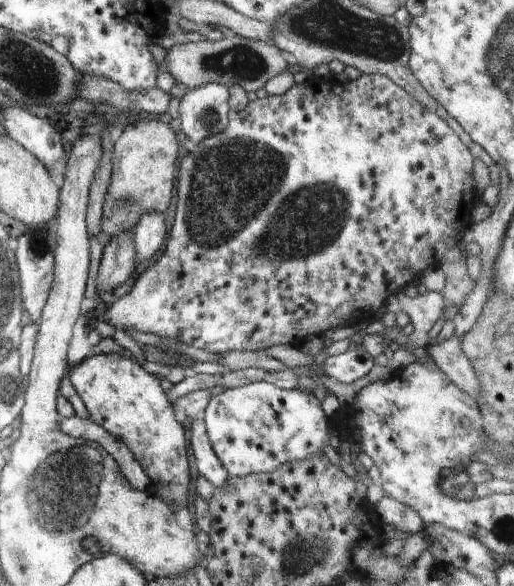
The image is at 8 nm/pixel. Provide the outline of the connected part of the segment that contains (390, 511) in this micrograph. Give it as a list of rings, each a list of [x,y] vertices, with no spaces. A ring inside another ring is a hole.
[[[387,495],[376,504],[376,511],[385,524],[402,533],[414,535],[424,530],[425,523],[415,509]]]

